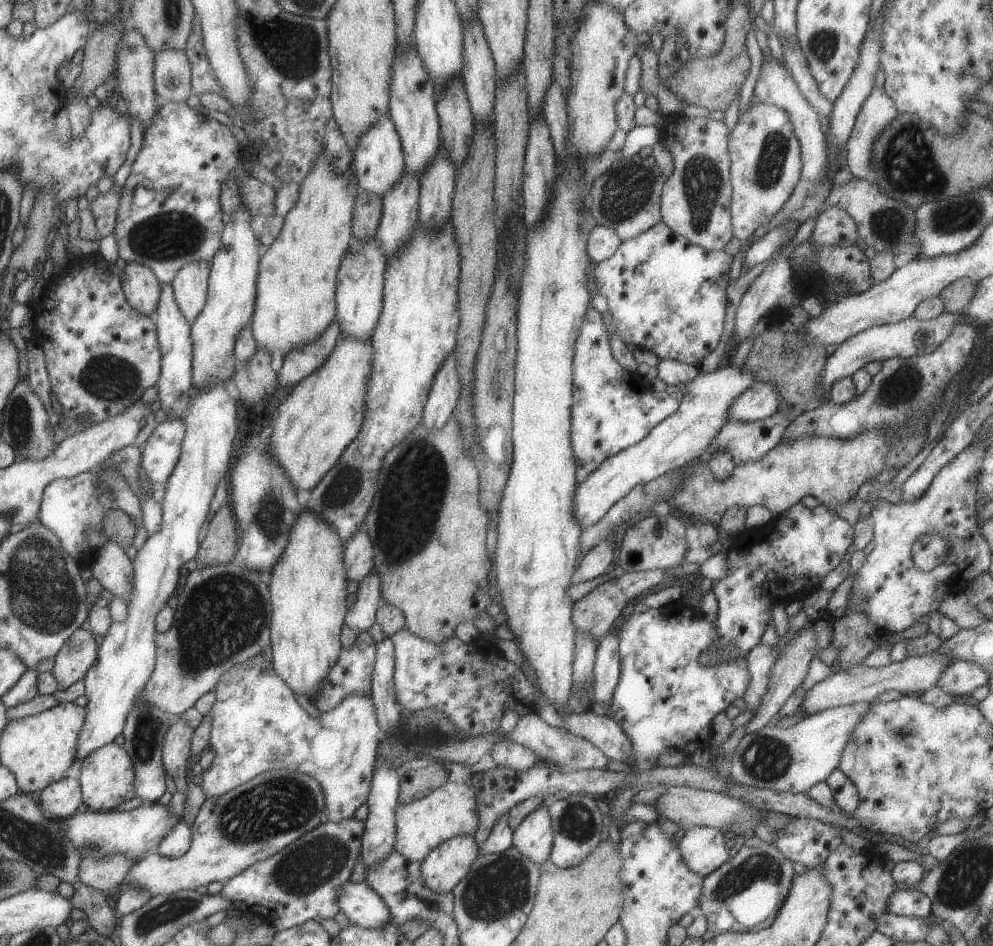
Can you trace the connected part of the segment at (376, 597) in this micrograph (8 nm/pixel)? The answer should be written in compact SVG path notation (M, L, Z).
M371 568L371 572L361 578L356 590L356 600L345 612L343 620L353 633L363 632L375 622L375 613L382 598L380 584L375 568Z

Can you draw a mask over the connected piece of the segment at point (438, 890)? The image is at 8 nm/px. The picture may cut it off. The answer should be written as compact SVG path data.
M473 835L454 836L440 842L420 862L419 874L423 884L435 894L449 893L467 874L477 856L478 848Z

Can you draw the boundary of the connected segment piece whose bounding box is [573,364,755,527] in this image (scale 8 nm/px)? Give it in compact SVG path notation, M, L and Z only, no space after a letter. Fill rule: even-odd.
M744 365L717 367L709 373L699 373L691 382L682 386L682 398L677 410L656 424L639 442L621 449L606 458L597 468L575 487L573 516L579 526L592 525L635 486L641 486L669 470L683 467L693 459L703 457L707 446L728 421L727 410L743 390L755 381Z

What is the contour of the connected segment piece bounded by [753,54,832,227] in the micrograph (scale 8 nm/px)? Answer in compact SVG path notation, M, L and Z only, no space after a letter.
M771 54L762 55L759 78L755 80L753 96L758 103L774 104L787 112L801 149L802 171L799 182L793 188L790 197L770 220L770 223L775 227L779 221L787 220L787 218L799 220L799 223L803 223L807 218L815 218L823 210L821 204L827 198L832 186L832 182L829 182L829 178L827 178L827 174L829 174L829 162L827 162L829 150L825 144L825 136L819 129L821 124L819 124L816 110L805 100L784 64L777 62L777 58L773 58Z

